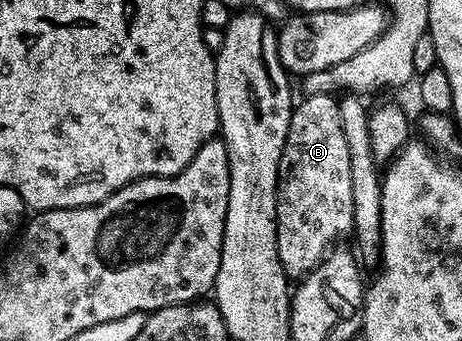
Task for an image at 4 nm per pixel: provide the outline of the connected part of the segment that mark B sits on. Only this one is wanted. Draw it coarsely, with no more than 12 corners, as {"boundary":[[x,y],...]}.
{"boundary":[[338,98],[296,102],[277,176],[285,275],[353,231]]}

